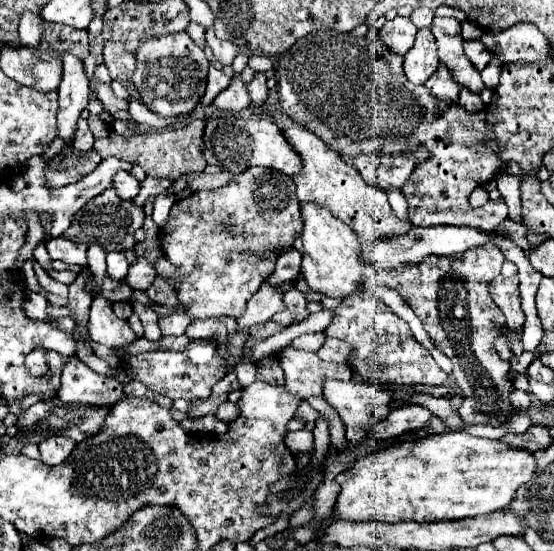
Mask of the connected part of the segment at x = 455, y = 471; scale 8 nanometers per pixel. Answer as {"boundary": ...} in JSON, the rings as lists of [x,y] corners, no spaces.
{"boundary":[[[442,432],[442,434],[430,434],[426,438],[422,438],[422,442],[418,446],[408,448],[406,452],[400,448],[386,448],[386,450],[378,450],[374,454],[368,454],[360,460],[354,462],[352,468],[348,468],[346,472],[338,474],[334,478],[334,482],[340,486],[338,498],[336,498],[336,506],[334,512],[340,520],[348,520],[348,522],[366,522],[366,520],[380,520],[380,522],[442,522],[442,520],[460,520],[460,518],[474,518],[480,514],[492,514],[500,508],[506,508],[514,496],[516,496],[516,488],[526,484],[532,478],[532,472],[536,468],[536,460],[532,458],[532,454],[528,450],[520,450],[520,448],[510,448],[508,444],[500,442],[500,440],[486,440],[486,438],[474,438],[466,432]]]}

